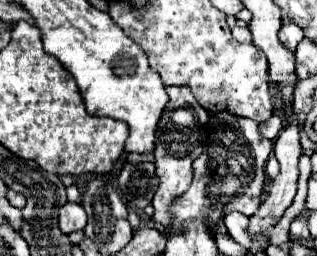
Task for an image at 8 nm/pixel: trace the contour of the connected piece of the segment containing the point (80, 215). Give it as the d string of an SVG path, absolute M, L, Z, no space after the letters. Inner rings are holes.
M67 202L59 208L59 228L63 234L83 230L85 224L87 224L87 214L81 204Z

